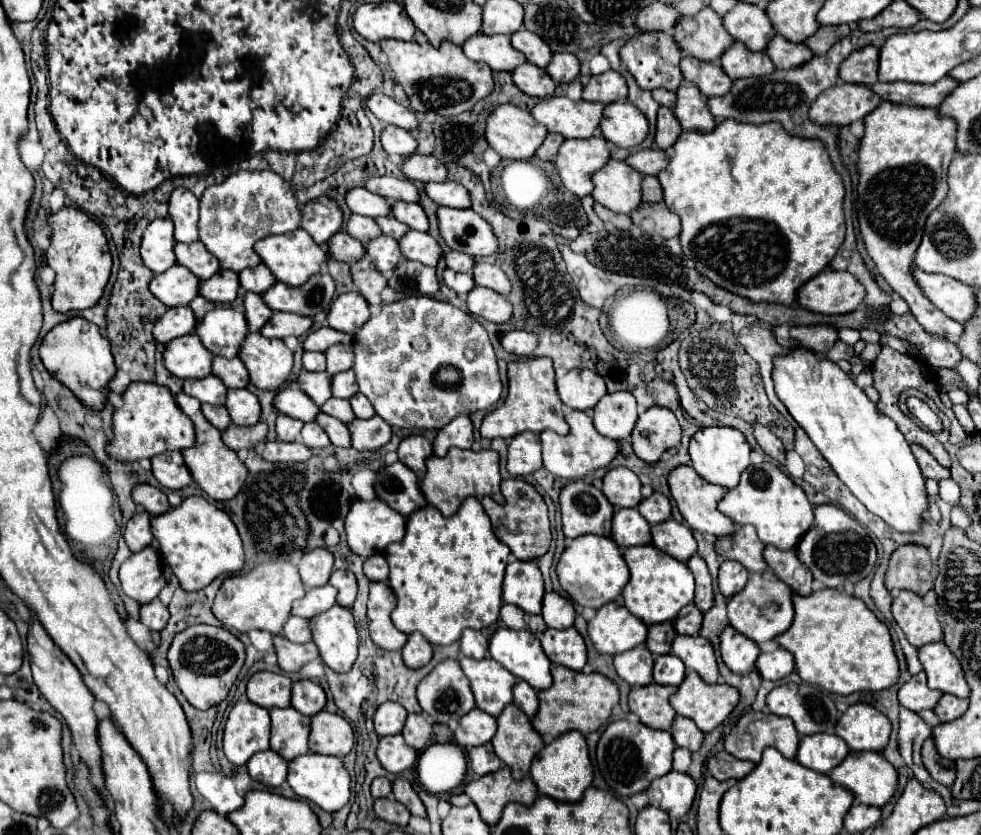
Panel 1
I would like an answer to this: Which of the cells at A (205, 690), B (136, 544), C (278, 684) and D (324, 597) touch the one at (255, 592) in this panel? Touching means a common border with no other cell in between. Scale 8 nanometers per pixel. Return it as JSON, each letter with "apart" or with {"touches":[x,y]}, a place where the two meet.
{"A":{"touches":[227,628]},"B":"apart","C":"apart","D":{"touches":[297,599]}}

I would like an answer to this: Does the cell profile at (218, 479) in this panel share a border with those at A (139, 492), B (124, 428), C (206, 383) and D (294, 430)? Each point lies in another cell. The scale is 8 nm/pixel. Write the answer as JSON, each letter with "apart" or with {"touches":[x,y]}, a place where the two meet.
{"A":"apart","B":{"touches":[189,420]},"C":{"touches":[191,396]},"D":"apart"}

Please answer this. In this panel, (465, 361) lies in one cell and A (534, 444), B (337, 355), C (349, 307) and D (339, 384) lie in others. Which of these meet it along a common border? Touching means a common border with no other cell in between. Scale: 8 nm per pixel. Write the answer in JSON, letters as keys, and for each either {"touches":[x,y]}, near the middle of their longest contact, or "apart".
{"A":"apart","B":{"touches":[353,355]},"C":{"touches":[362,324]},"D":{"touches":[356,379]}}

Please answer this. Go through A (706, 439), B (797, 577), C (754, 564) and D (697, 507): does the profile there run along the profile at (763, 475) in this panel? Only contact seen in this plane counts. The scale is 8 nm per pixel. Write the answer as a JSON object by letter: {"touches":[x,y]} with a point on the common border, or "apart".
{"A":{"touches":[739,478]},"B":{"touches":[778,548]},"C":{"touches":[755,530]},"D":{"touches":[724,513]}}

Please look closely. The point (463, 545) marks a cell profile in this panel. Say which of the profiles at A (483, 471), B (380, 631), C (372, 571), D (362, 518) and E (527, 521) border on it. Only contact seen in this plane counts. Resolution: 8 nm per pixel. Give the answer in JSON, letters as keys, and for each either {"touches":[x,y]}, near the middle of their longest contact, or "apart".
{"A":{"touches":[456,510]},"B":{"touches":[393,609]},"C":{"touches":[388,566]},"D":{"touches":[398,540]},"E":{"touches":[494,531]}}

